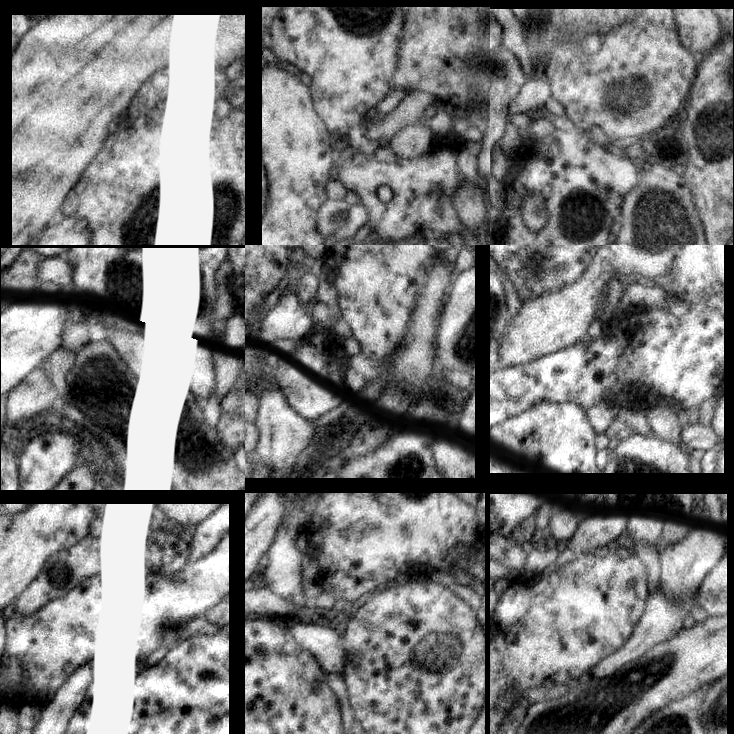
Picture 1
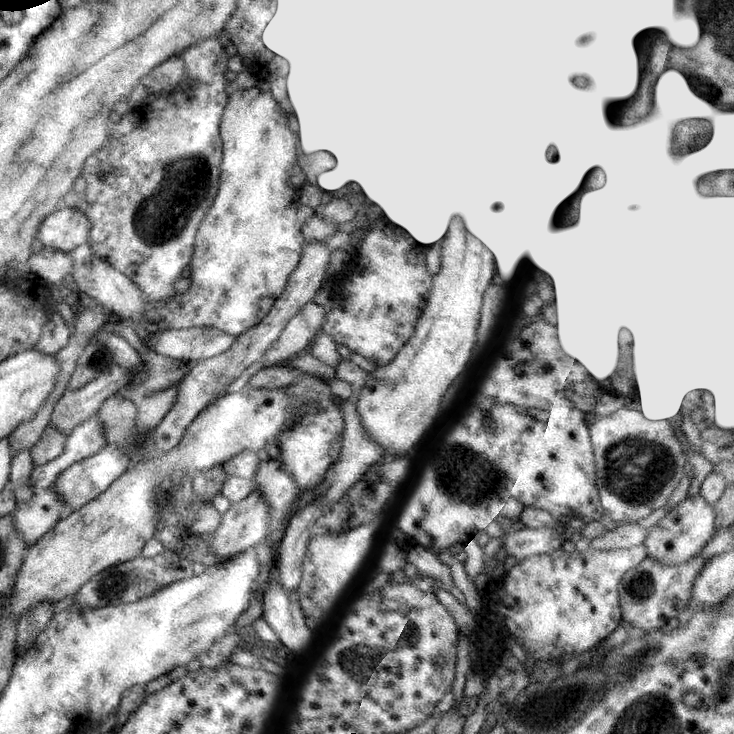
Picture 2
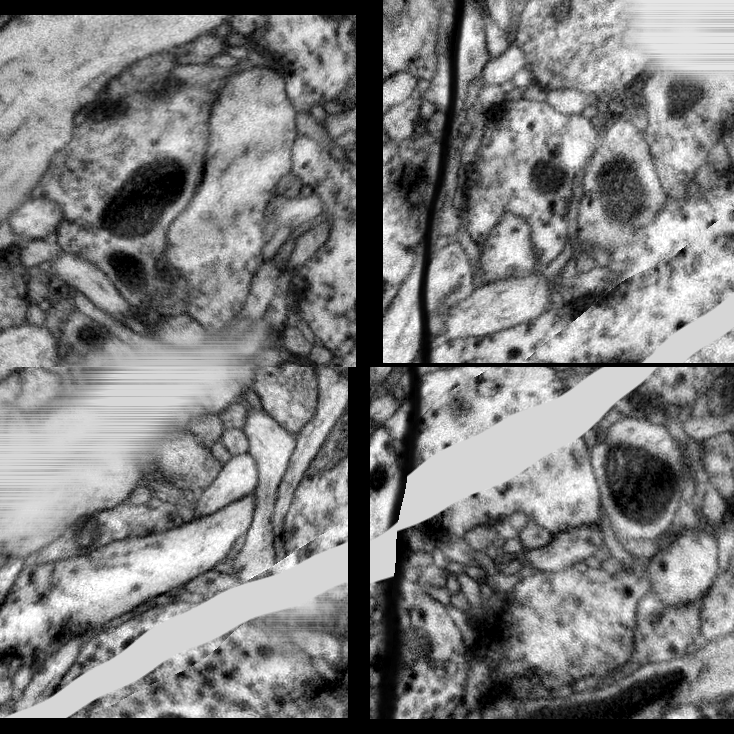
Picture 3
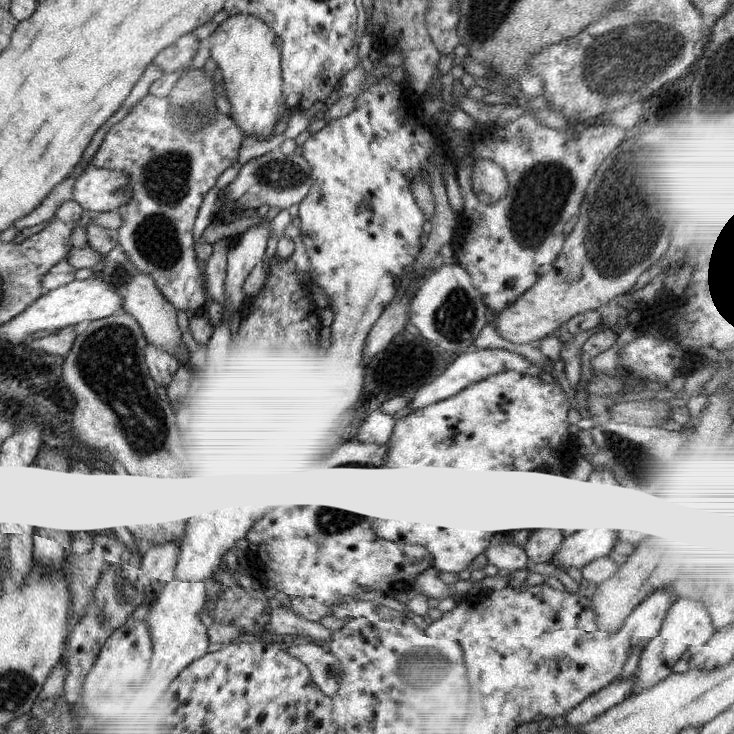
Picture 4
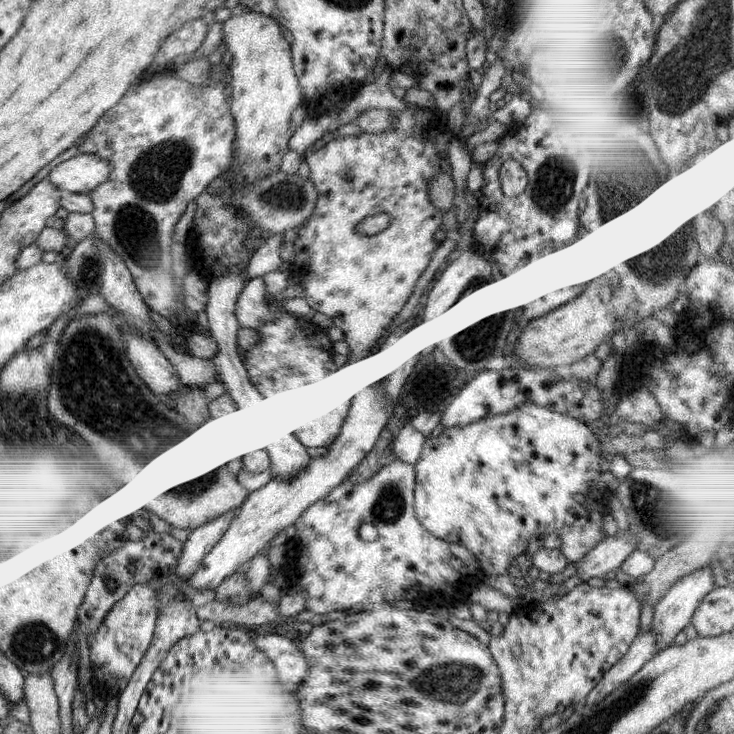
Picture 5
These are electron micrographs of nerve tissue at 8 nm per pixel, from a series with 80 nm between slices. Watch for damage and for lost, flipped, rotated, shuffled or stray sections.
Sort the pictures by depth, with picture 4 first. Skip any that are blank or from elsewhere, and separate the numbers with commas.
4, 5, 1, 3, 2

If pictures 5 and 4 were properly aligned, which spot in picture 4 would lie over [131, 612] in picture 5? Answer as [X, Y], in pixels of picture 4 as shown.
[125, 647]

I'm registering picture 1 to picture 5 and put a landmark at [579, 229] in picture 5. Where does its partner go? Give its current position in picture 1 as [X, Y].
[597, 245]

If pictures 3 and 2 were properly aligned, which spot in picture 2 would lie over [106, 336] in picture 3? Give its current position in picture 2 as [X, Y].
[124, 354]

